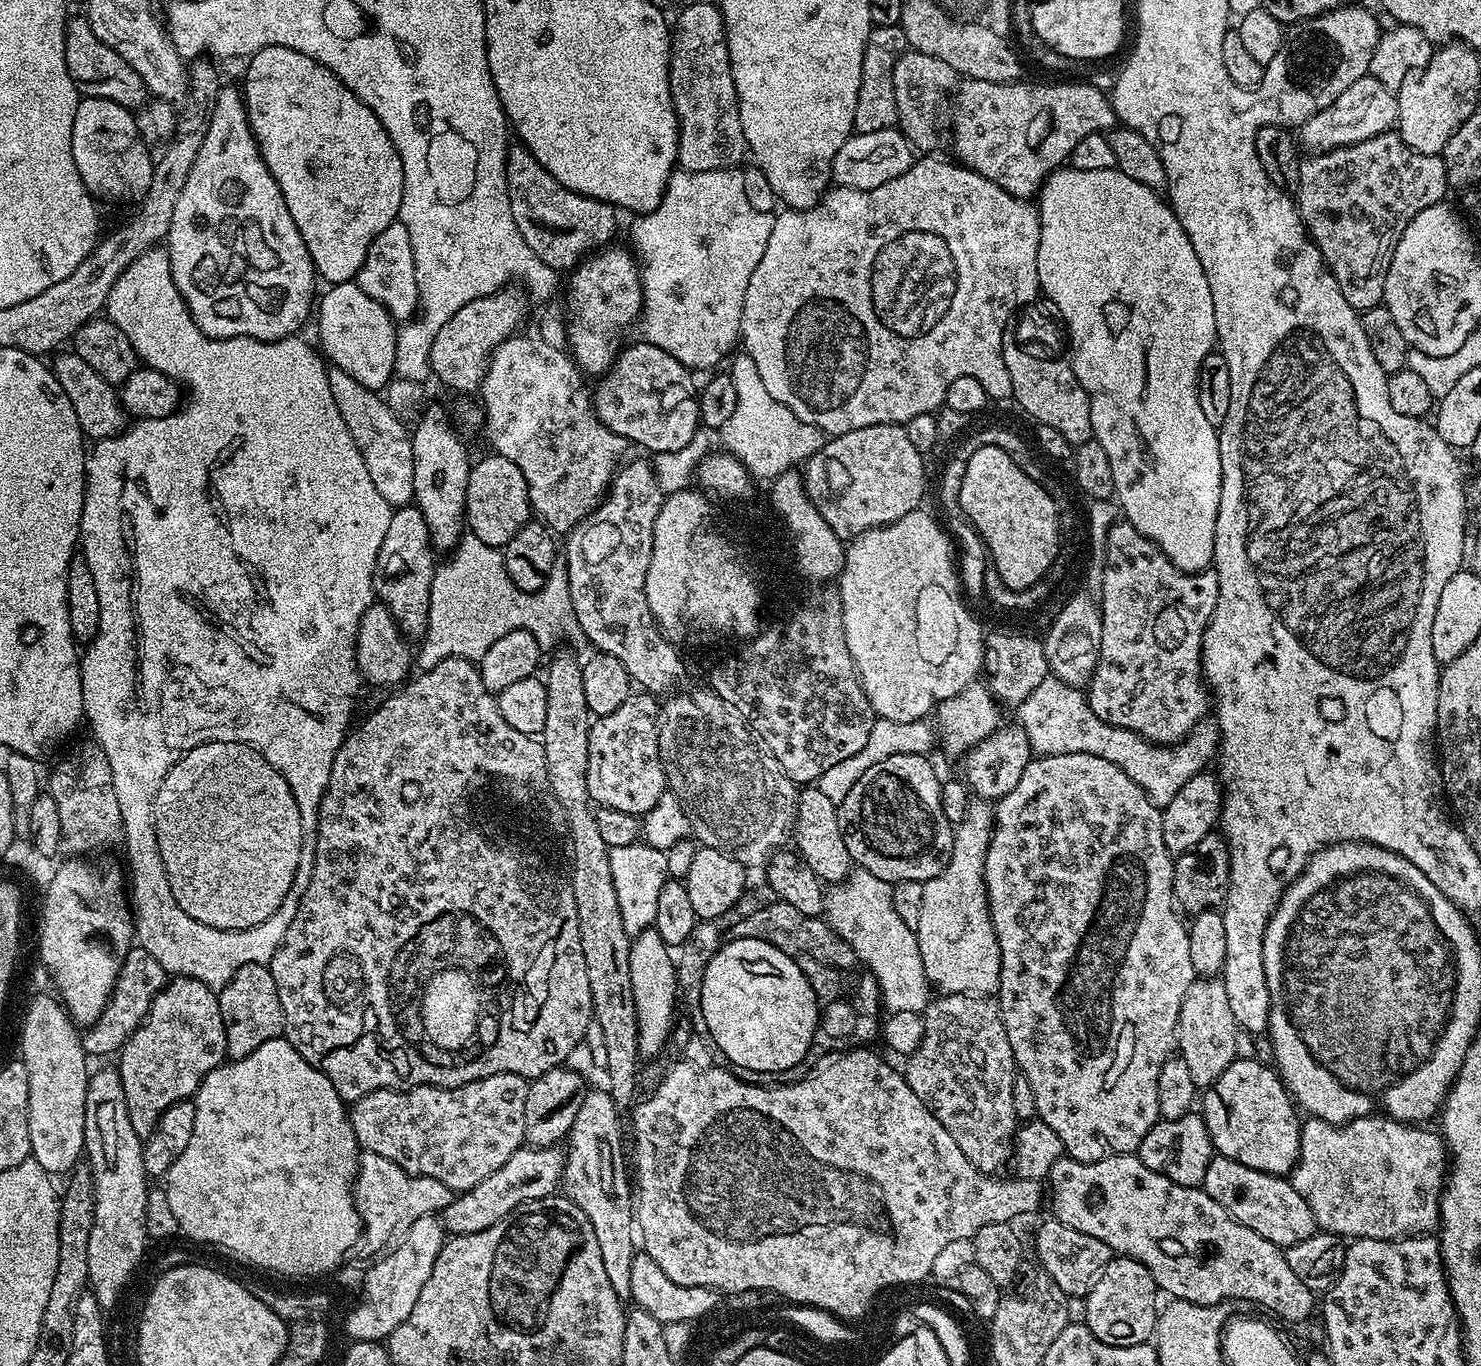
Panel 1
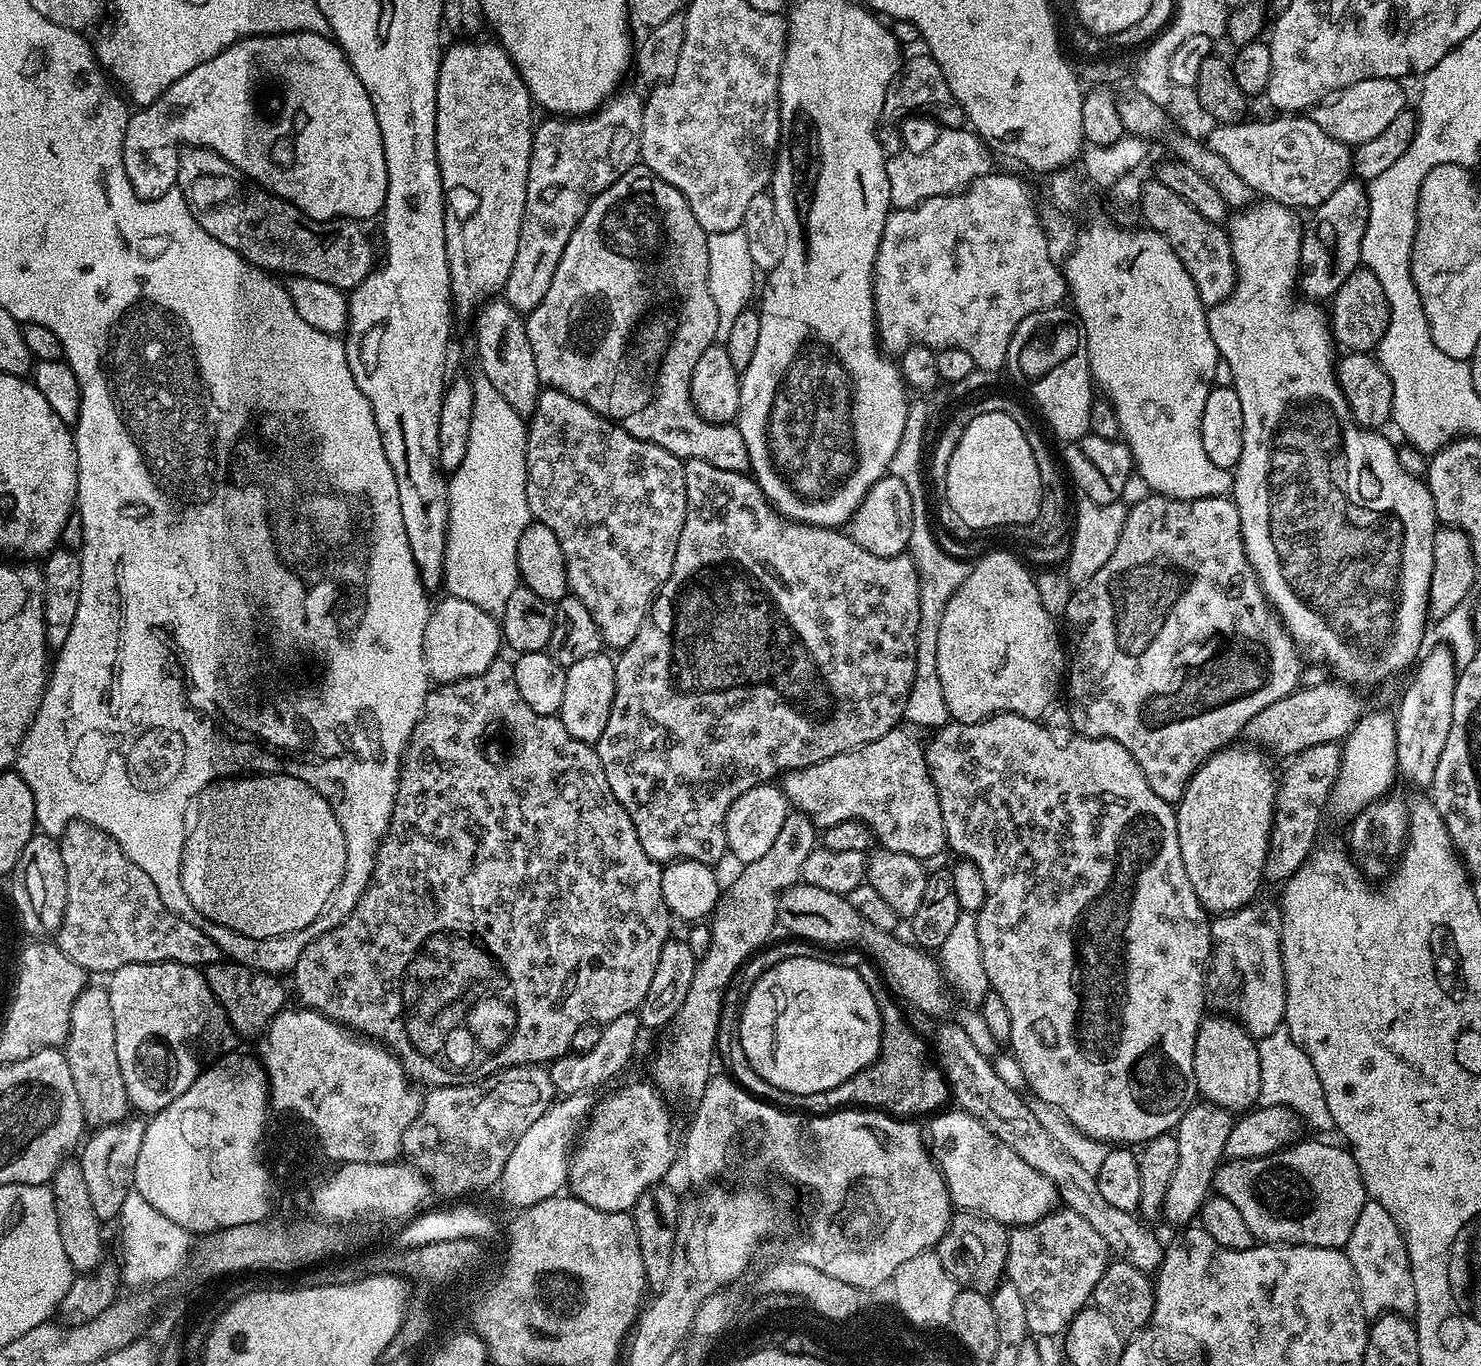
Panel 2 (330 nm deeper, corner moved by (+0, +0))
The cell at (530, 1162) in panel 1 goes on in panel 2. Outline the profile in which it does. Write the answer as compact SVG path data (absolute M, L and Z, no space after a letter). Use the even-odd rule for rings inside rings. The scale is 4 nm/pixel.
M648 1082L624 1088L606 1097L601 1104L599 1101L590 1113L586 1131L579 1137L578 1147L570 1156L568 1184L571 1195L594 1206L594 1210L631 1213L644 1191L661 1183L665 1179L664 1175L671 1170L672 1163L675 1165L678 1160L678 1140L676 1142L672 1137L672 1116L668 1113L667 1102L660 1089Z

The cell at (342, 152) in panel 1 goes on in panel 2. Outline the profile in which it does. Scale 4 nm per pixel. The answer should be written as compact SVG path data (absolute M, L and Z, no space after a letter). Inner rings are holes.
M280 32L277 36L247 36L244 40L234 42L214 58L202 62L202 66L194 66L190 74L182 74L182 78L178 78L178 82L170 85L152 104L133 111L128 117L126 126L122 162L126 166L126 178L130 178L130 186L134 186L134 194L138 194L144 200L160 200L162 194L176 188L176 171L180 165L176 144L183 145L185 142L198 148L208 148L212 152L217 152L222 158L226 158L226 162L233 164L241 174L247 176L253 185L280 196L315 220L345 219L368 222L371 216L379 217L384 211L388 189L388 167L382 146L382 134L378 130L378 118L370 102L370 94L366 94L366 86L362 86L358 74L354 74L339 44L328 36L313 32Z

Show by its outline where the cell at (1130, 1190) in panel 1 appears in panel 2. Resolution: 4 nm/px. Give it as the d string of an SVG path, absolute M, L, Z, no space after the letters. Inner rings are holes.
M948 1111L927 1121L926 1136L957 1209L987 1216L1005 1226L1019 1226L1038 1222L1057 1207L1057 1188L1050 1178L1028 1166L978 1118L964 1111Z

